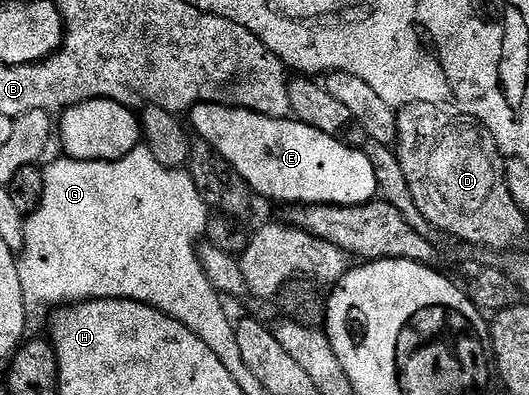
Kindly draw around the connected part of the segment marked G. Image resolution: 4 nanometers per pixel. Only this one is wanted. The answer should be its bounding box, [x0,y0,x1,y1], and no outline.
[19,147,245,366]

